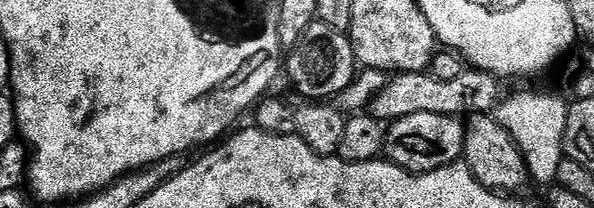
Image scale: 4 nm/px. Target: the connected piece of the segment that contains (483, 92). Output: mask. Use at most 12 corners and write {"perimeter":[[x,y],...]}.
{"perimeter":[[401,71],[366,111],[385,125],[414,113],[482,115],[502,102],[497,76],[450,81]]}

